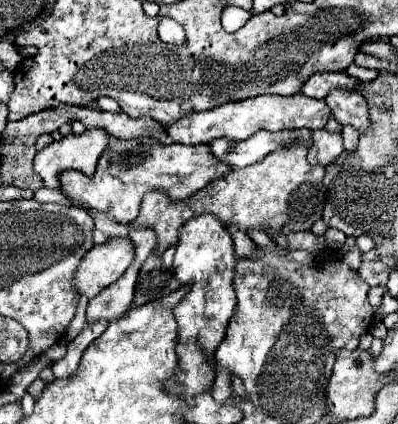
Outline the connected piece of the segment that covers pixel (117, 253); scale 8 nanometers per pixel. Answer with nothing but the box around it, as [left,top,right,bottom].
[76,238,134,298]

